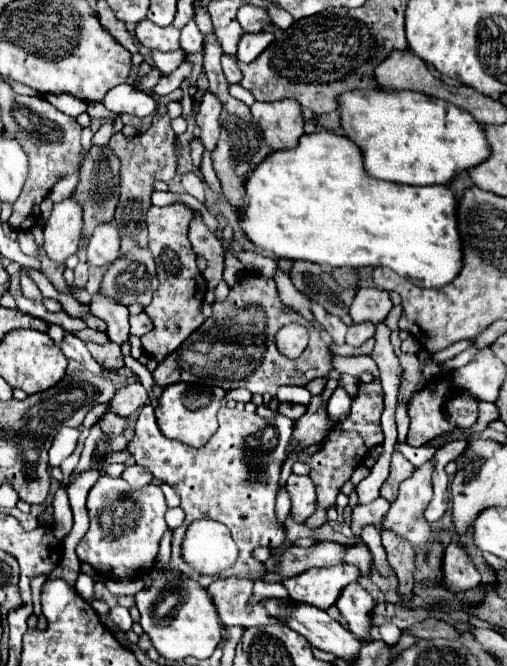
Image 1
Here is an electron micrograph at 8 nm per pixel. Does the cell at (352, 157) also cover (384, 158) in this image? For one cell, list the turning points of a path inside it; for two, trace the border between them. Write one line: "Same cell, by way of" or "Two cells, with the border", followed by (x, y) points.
Two cells, with the border (346, 136), (361, 148), (364, 155), (365, 169), (371, 177), (403, 185), (448, 186)

